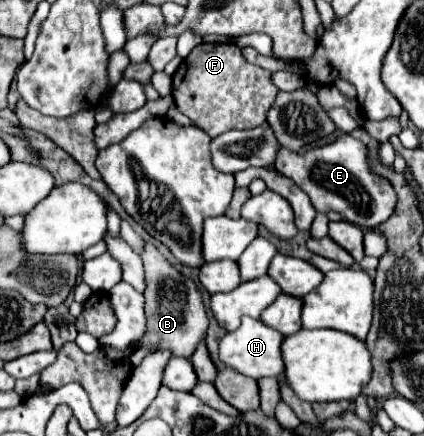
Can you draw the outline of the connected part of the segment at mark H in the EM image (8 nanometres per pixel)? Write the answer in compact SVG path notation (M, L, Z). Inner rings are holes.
M243 316L241 326L235 332L229 332L221 338L219 342L219 360L229 366L235 368L237 372L249 376L249 378L265 378L265 376L279 376L283 374L283 360L281 360L281 340L283 336L279 332L275 332L273 328L267 328L261 320L253 320Z

